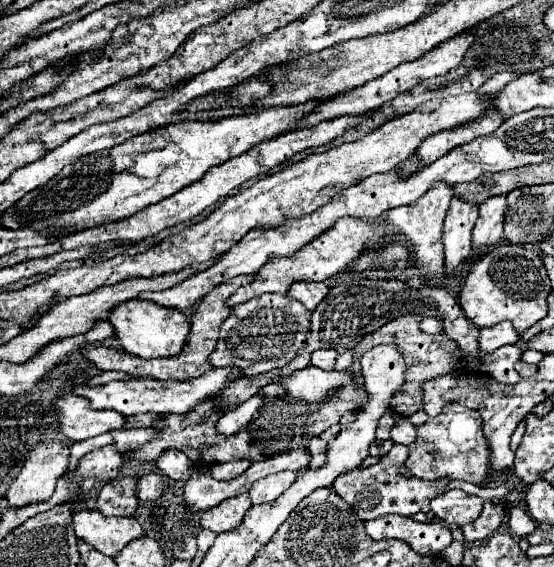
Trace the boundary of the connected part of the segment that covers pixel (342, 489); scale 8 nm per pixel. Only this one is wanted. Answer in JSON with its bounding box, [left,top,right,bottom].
[334,445,448,521]

